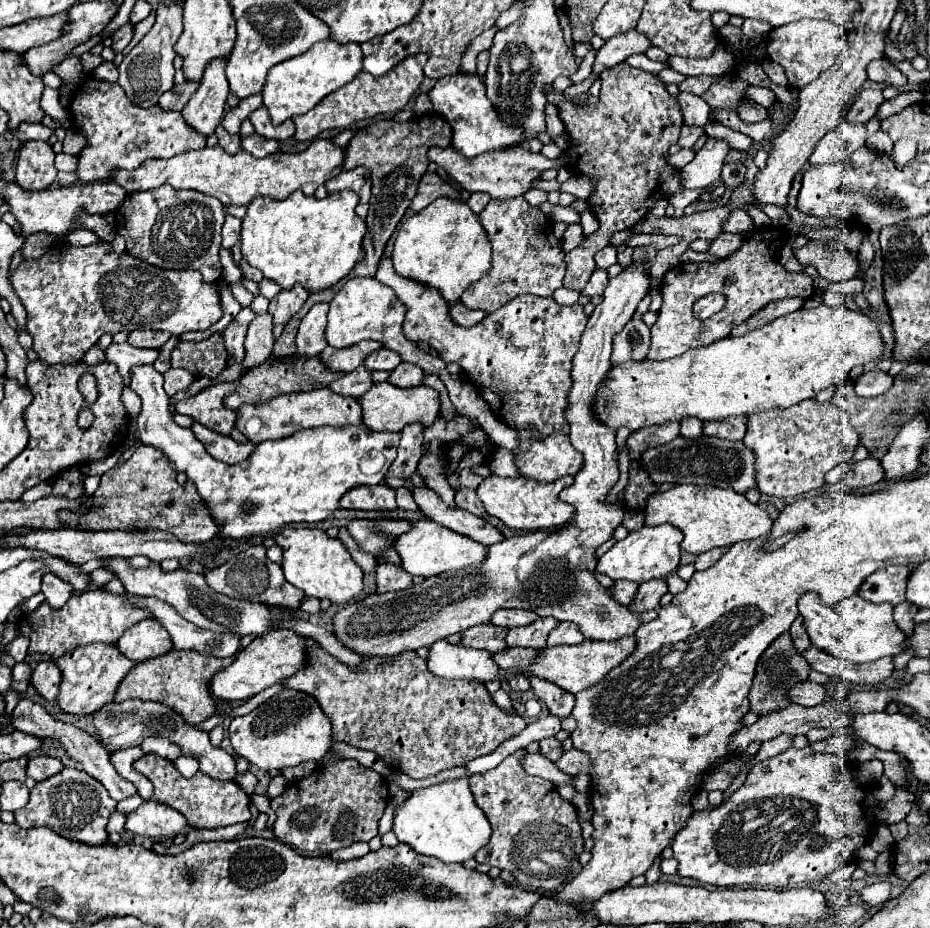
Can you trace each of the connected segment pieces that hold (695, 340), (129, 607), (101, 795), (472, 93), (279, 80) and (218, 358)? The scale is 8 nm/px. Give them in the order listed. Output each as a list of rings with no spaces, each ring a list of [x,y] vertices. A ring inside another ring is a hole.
[[[776,227],[760,229],[760,231],[754,231],[750,237],[746,237],[742,247],[736,253],[732,253],[728,259],[720,259],[714,263],[708,263],[708,261],[706,263],[678,263],[674,269],[670,269],[660,285],[662,307],[658,311],[658,321],[650,329],[652,345],[646,357],[652,361],[672,359],[686,353],[688,349],[706,347],[714,341],[720,341],[728,337],[734,327],[738,327],[742,321],[746,321],[752,313],[756,313],[770,301],[784,299],[784,297],[808,299],[814,293],[812,277],[788,273],[778,263],[778,251],[784,243],[782,233],[786,231],[776,229]],[[730,275],[736,275],[734,285],[724,283],[724,279]],[[708,293],[722,293],[726,297],[724,309],[708,319],[696,319],[692,315],[692,305]]]
[[[102,589],[74,593],[62,609],[50,609],[48,603],[42,603],[38,611],[28,613],[20,619],[18,629],[24,637],[30,639],[28,653],[42,653],[50,657],[60,657],[78,645],[88,643],[116,643],[122,633],[136,625],[142,619],[152,617],[148,609],[136,607],[124,595],[110,595]]]
[[[64,767],[60,773],[56,773],[50,779],[44,779],[36,783],[36,787],[30,791],[30,801],[26,807],[18,809],[14,813],[16,823],[20,827],[40,827],[50,825],[54,831],[58,831],[62,837],[90,843],[90,845],[102,845],[108,839],[106,823],[110,813],[116,809],[116,801],[106,793],[104,785],[90,777],[88,773],[72,767]]]
[[[458,71],[456,75],[442,77],[436,81],[434,89],[430,89],[428,97],[434,105],[434,113],[444,117],[452,127],[452,143],[450,145],[466,157],[476,157],[480,153],[514,147],[514,145],[520,145],[524,141],[524,129],[522,127],[506,125],[500,119],[498,111],[494,109],[494,105],[486,97],[484,79],[478,77],[478,73]]]
[[[318,41],[302,57],[292,57],[270,69],[266,77],[266,89],[262,91],[264,105],[270,111],[272,123],[278,125],[294,115],[308,113],[332,91],[350,83],[362,71],[362,49],[358,43],[336,45],[334,41]]]
[[[216,333],[200,343],[178,343],[172,351],[172,367],[188,369],[194,377],[216,377],[226,369],[228,353]]]

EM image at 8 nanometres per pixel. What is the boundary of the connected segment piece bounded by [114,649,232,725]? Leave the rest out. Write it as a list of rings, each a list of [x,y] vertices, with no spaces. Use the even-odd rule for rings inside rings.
[[[172,649],[156,659],[148,659],[138,663],[118,685],[114,701],[126,701],[126,699],[142,699],[142,701],[160,701],[166,707],[174,709],[178,715],[184,717],[186,723],[194,725],[200,721],[206,721],[210,715],[216,713],[214,701],[206,697],[206,681],[210,681],[210,675],[214,675],[222,665],[230,665],[232,657],[218,659],[208,657],[198,651],[178,651]]]

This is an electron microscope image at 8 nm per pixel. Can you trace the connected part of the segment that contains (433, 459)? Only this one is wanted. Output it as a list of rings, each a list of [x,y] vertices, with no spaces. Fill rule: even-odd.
[[[424,453],[418,461],[418,475],[422,477],[422,481],[426,483],[426,487],[434,489],[442,501],[450,507],[454,507],[454,489],[446,483],[446,475],[444,475],[444,465],[442,465],[442,457],[432,455],[432,453]]]

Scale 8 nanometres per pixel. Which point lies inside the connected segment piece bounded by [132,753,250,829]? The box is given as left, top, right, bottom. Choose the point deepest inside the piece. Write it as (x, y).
(207, 803)

